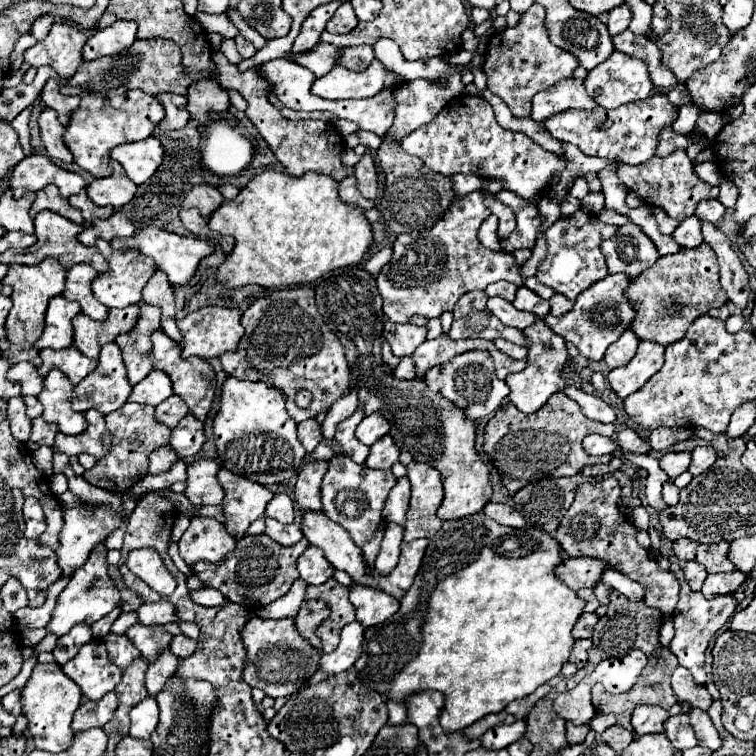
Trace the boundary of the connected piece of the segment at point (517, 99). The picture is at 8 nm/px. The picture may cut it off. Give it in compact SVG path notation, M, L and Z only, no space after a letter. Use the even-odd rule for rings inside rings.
M533 3L519 19L515 27L495 31L487 41L483 73L487 75L487 89L499 95L515 117L529 117L531 99L537 91L543 91L563 79L569 79L577 67L577 59L571 53L565 53L561 47L549 41L549 35L543 27L545 9Z

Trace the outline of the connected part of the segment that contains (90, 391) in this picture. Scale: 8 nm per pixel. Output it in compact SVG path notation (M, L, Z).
M107 343L101 349L97 369L73 389L71 407L81 413L97 409L99 413L107 415L123 407L129 393L131 385L127 381L121 351L117 343Z

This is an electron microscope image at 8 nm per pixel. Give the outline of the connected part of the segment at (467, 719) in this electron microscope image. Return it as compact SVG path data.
M477 513L477 515L469 515L465 519L455 519L455 521L443 523L443 527L429 539L423 565L421 565L415 581L413 581L413 585L409 587L409 591L401 597L399 611L393 617L389 617L385 623L365 629L361 657L355 663L355 669L359 673L359 681L365 687L381 693L383 697L387 697L389 701L395 701L395 703L405 703L409 697L413 697L421 691L439 691L439 693L443 693L445 705L439 713L439 723L441 723L445 733L463 731L465 727L469 727L477 719L481 719L489 713L499 713L499 711L505 709L507 703L533 693L539 685L543 685L543 683L551 681L555 675L559 675L563 663L567 663L571 647L573 647L571 629L573 629L575 621L579 619L579 615L583 613L583 607L585 607L585 603L577 597L577 593L567 589L567 585L563 585L553 573L555 565L563 561L561 555L559 555L559 549L561 547L555 543L555 539L549 533L541 531L541 529L535 529L535 527L529 527L529 529L503 527L503 525L491 521L489 517L485 517L485 513Z

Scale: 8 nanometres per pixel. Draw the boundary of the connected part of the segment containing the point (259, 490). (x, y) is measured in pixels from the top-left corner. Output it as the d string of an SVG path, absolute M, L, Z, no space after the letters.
M219 469L217 481L225 491L221 503L225 517L223 525L229 535L241 539L245 537L251 521L261 519L265 515L265 507L273 499L273 493L265 485L233 475L227 469Z

